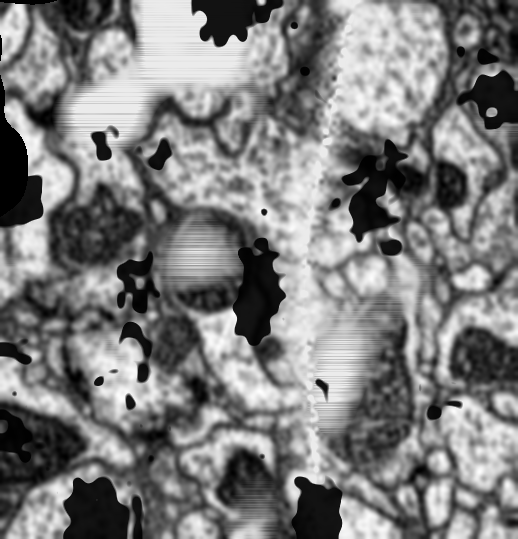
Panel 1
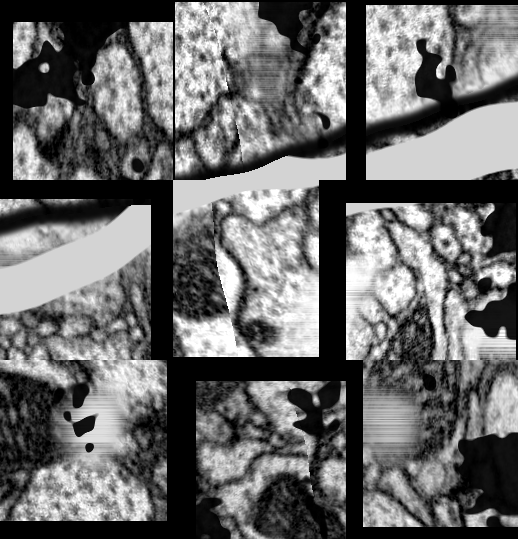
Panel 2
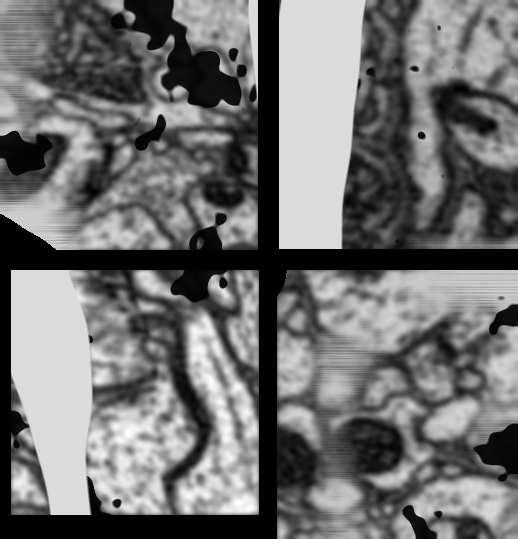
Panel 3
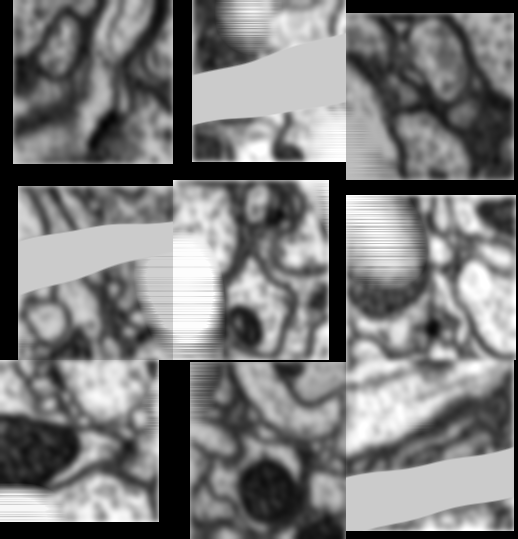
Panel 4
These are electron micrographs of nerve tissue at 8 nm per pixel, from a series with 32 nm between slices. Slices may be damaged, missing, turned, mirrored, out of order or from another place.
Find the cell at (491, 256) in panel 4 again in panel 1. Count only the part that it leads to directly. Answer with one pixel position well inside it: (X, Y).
(504, 403)

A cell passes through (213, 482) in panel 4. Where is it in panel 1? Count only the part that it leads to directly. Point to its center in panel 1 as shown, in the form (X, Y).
(237, 469)

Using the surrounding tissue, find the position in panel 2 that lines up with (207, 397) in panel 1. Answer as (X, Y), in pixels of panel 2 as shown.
(250, 432)

